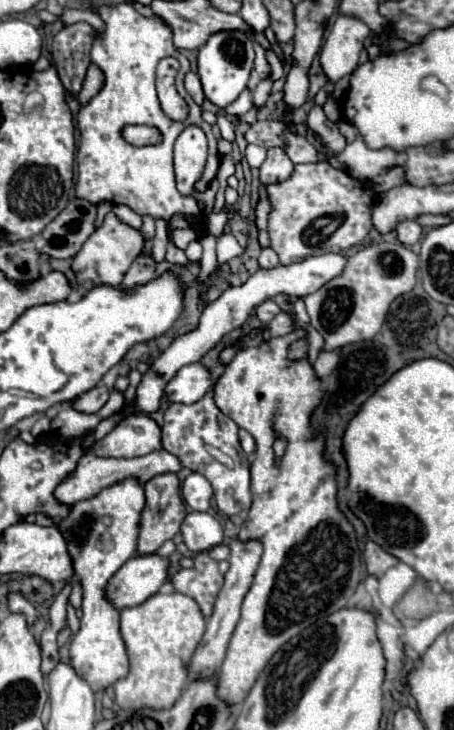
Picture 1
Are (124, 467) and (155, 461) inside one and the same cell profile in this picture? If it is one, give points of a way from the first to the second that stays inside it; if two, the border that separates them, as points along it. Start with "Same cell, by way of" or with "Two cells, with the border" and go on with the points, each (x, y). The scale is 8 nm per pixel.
Same cell, by way of (146, 461)

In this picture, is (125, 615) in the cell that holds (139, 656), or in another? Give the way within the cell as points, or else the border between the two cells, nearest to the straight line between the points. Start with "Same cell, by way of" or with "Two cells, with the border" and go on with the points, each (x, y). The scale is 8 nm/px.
Same cell, by way of (130, 638)

